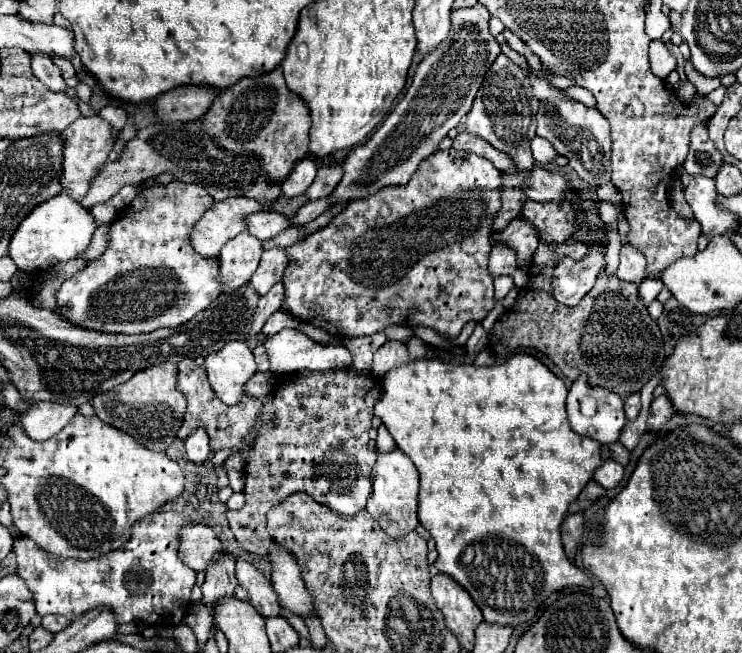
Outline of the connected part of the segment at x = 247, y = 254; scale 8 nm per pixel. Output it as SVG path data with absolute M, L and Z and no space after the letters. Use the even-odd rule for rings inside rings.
M238 234L220 252L220 278L224 282L224 292L236 290L250 280L258 268L262 254L262 242L252 238L252 234Z

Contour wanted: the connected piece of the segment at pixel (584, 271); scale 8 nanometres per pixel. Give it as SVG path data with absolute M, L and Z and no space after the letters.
M592 250L580 262L574 262L570 258L560 260L554 270L554 282L552 282L554 298L560 304L576 306L584 298L584 294L594 286L594 280L604 266L606 260L602 250Z

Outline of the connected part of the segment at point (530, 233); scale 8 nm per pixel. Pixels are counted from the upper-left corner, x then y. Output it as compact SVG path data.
M526 218L512 220L504 230L492 234L492 238L494 240L502 240L504 244L508 244L510 248L516 250L516 254L518 254L518 266L522 266L524 262L528 262L532 258L532 252L538 246L536 228Z

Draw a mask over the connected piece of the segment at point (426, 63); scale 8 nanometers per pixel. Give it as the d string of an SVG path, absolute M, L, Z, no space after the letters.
M482 4L452 12L450 36L430 56L426 56L420 62L420 66L414 74L412 86L408 88L404 98L396 104L396 108L388 114L384 124L374 132L374 136L366 144L356 146L348 154L348 158L344 162L344 176L342 176L340 184L336 186L336 190L332 194L332 204L350 202L350 200L356 200L356 198L366 198L366 196L374 194L376 190L380 190L384 186L402 186L402 184L406 184L412 178L412 174L416 172L418 164L422 160L426 160L432 152L436 152L438 142L448 134L448 130L458 126L460 118L464 114L468 114L468 110L472 106L472 100L474 100L474 96L476 96L476 92L478 92L478 88L484 80L484 74L488 72L492 62L500 54L500 46L488 30L488 18L490 18L490 14Z

